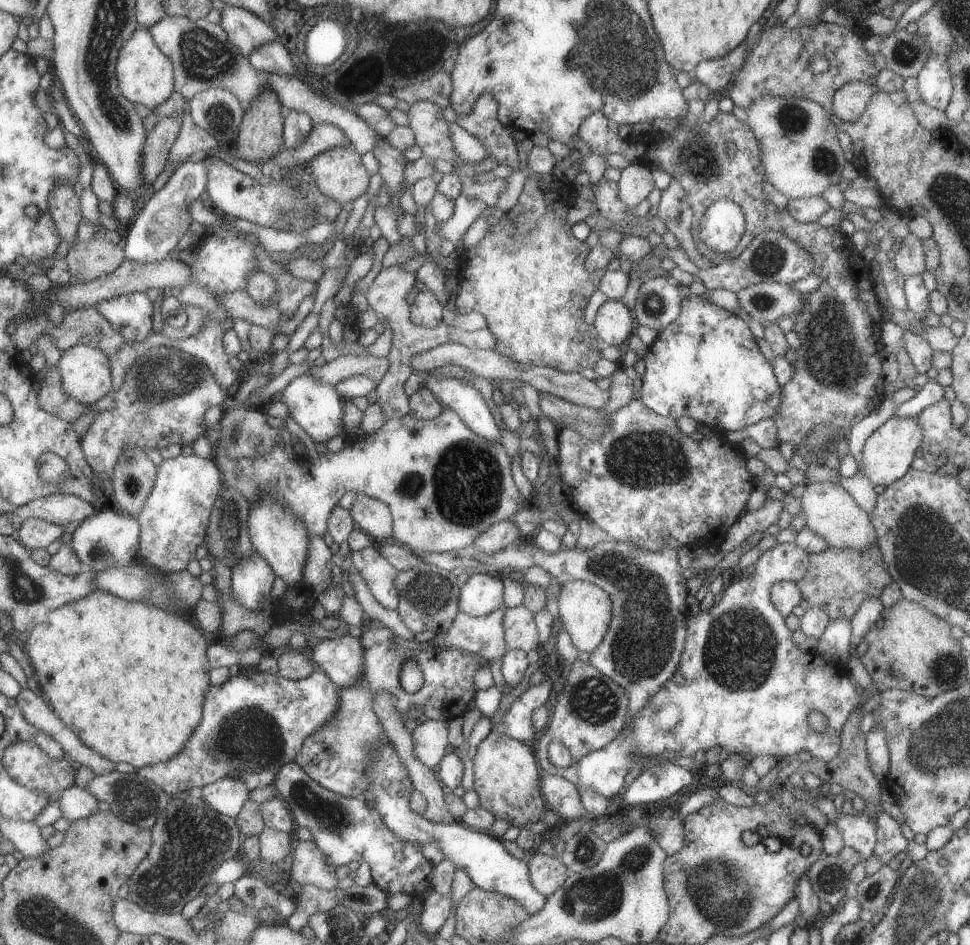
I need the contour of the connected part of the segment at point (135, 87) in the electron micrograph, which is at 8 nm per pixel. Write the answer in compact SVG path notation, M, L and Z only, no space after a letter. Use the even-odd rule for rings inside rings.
M139 27L134 36L122 46L115 66L119 91L128 102L153 109L165 102L174 90L175 69L148 34L147 29Z

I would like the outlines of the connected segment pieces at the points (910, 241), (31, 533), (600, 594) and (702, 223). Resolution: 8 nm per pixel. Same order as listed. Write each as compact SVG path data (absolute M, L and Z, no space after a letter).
M908 233L901 240L900 247L892 258L892 264L904 278L920 276L925 272L925 249L915 234Z
M27 518L22 522L22 528L17 530L17 537L29 550L47 548L55 540L63 536L64 526L40 520Z
M573 580L563 583L560 587L558 617L561 626L569 635L571 643L577 651L585 651L591 655L591 652L603 640L603 636L607 633L609 624L611 624L611 600L599 586L586 581Z
M721 198L703 210L697 222L699 240L718 254L730 252L737 246L745 230L745 218L731 200Z

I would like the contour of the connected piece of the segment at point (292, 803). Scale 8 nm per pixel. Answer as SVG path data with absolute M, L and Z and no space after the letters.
M289 760L277 770L272 785L276 794L285 802L293 816L295 827L307 828L311 841L325 854L331 866L347 865L351 861L367 862L371 870L371 881L386 896L396 892L412 898L420 897L429 890L433 878L433 865L422 856L419 842L397 841L395 834L384 826L379 814L355 798L335 794L316 784L294 760Z

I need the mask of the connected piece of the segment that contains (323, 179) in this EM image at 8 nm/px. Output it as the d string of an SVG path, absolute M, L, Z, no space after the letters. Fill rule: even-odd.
M351 144L335 146L317 154L311 159L308 170L315 179L317 193L327 195L341 205L352 202L359 194L366 192L370 178L363 164L362 156L357 153L357 150L354 150Z

